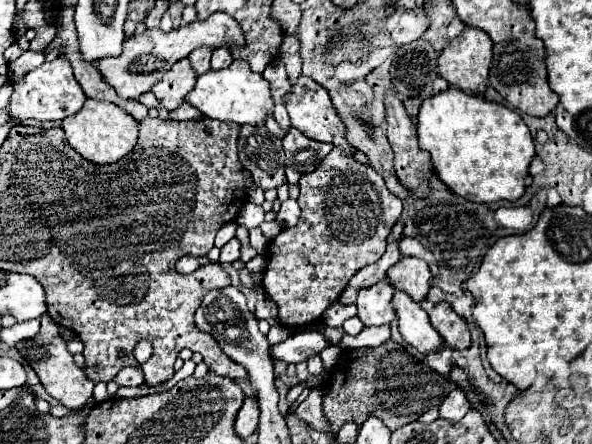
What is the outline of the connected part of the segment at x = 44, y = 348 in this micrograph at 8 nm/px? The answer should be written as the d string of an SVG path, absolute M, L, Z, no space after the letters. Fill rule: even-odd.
M43 315L41 317L41 331L35 337L17 343L17 349L23 355L23 359L33 367L33 371L41 379L41 385L45 387L45 391L51 397L55 397L61 405L65 405L69 409L81 409L93 397L95 383L85 375L83 369L79 369L73 363L73 357L67 351L65 341L59 335L59 325L53 323L49 315Z

